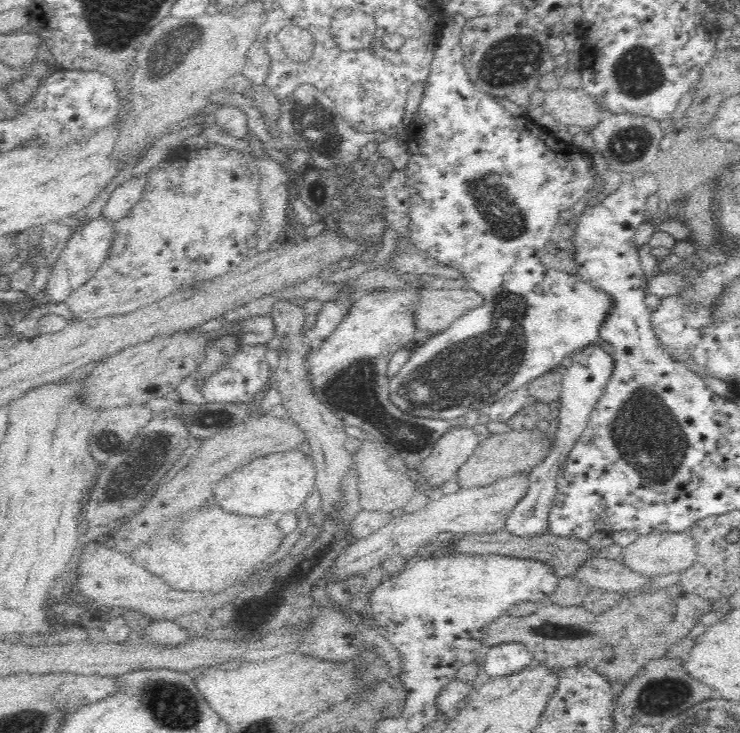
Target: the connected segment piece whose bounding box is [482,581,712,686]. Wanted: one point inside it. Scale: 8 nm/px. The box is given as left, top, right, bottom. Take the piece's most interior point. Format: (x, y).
(652, 621)

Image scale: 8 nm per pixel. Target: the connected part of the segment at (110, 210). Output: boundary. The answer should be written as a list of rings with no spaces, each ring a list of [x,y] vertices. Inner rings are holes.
[[[144,174],[144,176],[138,176],[138,178],[130,178],[122,186],[118,186],[110,194],[108,204],[106,204],[104,212],[102,212],[102,216],[110,218],[110,220],[124,218],[130,212],[130,208],[142,198],[142,192],[148,180],[148,174]]]

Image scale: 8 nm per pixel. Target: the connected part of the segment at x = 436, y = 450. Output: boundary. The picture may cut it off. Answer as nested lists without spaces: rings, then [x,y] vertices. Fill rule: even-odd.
[[[450,428],[442,434],[432,450],[423,460],[419,472],[425,486],[440,488],[456,475],[456,470],[466,464],[482,438],[472,428]]]

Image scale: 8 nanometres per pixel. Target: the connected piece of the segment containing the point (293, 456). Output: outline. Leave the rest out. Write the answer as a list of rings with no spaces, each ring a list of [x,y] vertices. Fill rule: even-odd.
[[[294,449],[282,454],[268,454],[233,470],[221,478],[214,488],[214,498],[222,510],[242,516],[268,516],[272,512],[288,512],[300,508],[314,488],[314,463],[310,455]]]

